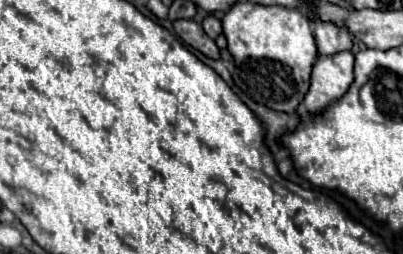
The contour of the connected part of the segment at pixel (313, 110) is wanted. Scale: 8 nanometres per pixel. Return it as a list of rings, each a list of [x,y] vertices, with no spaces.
[[[340,52],[336,56],[318,56],[312,68],[310,90],[304,106],[310,114],[322,114],[330,104],[340,100],[354,82],[354,56]]]

